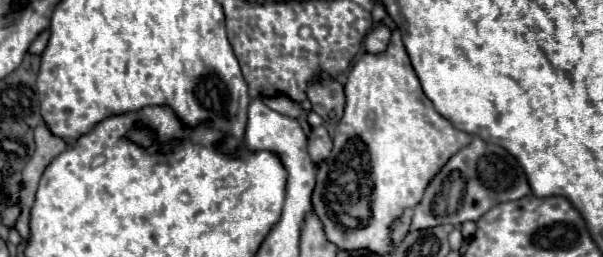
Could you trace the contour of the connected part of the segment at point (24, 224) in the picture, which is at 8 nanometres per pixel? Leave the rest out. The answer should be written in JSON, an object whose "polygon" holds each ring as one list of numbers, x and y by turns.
{"polygon":[[40,124,34,132,34,138,36,138,36,152,34,156,30,158,30,162,26,164,26,170,22,174,24,178,24,190,22,190,22,214,16,222,16,230,20,232,20,236,26,238,28,234,28,212,30,212,30,206,34,202,34,190,40,182,40,176,42,172,46,170,46,166,60,154,66,150,66,142,60,140,60,138,54,138,50,134,50,130,46,130,44,124]]}

